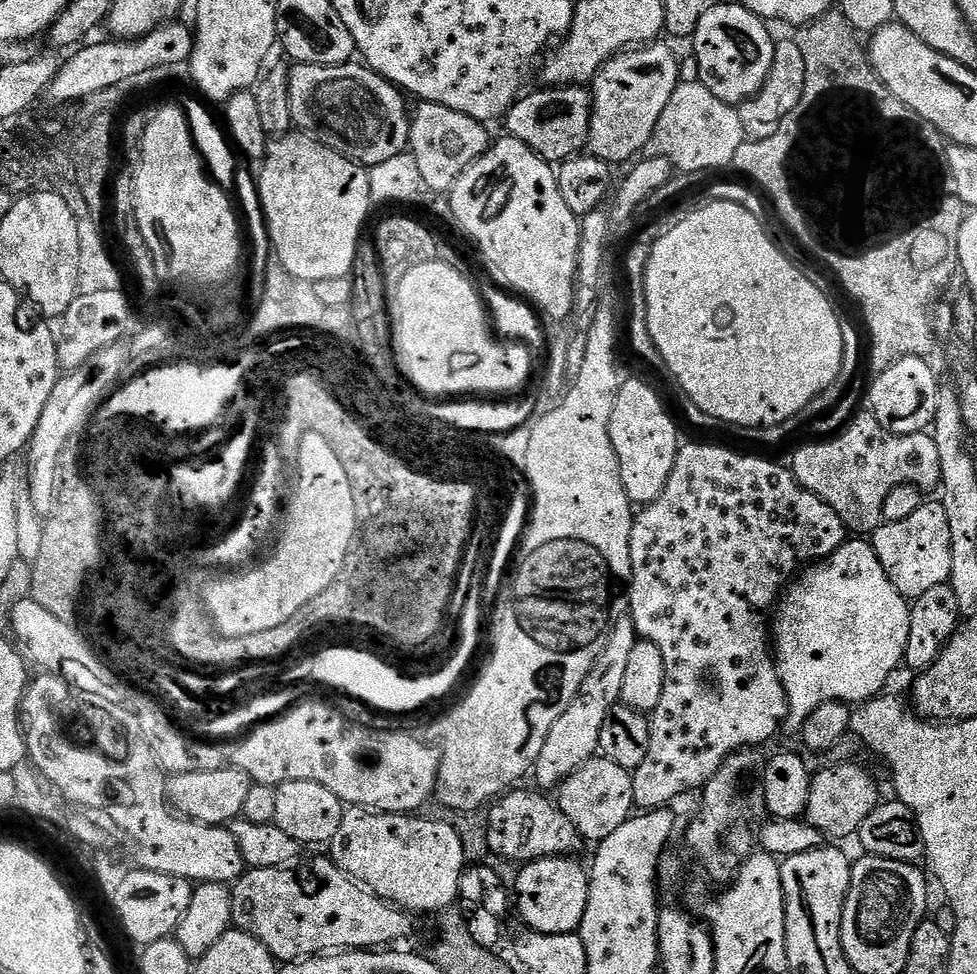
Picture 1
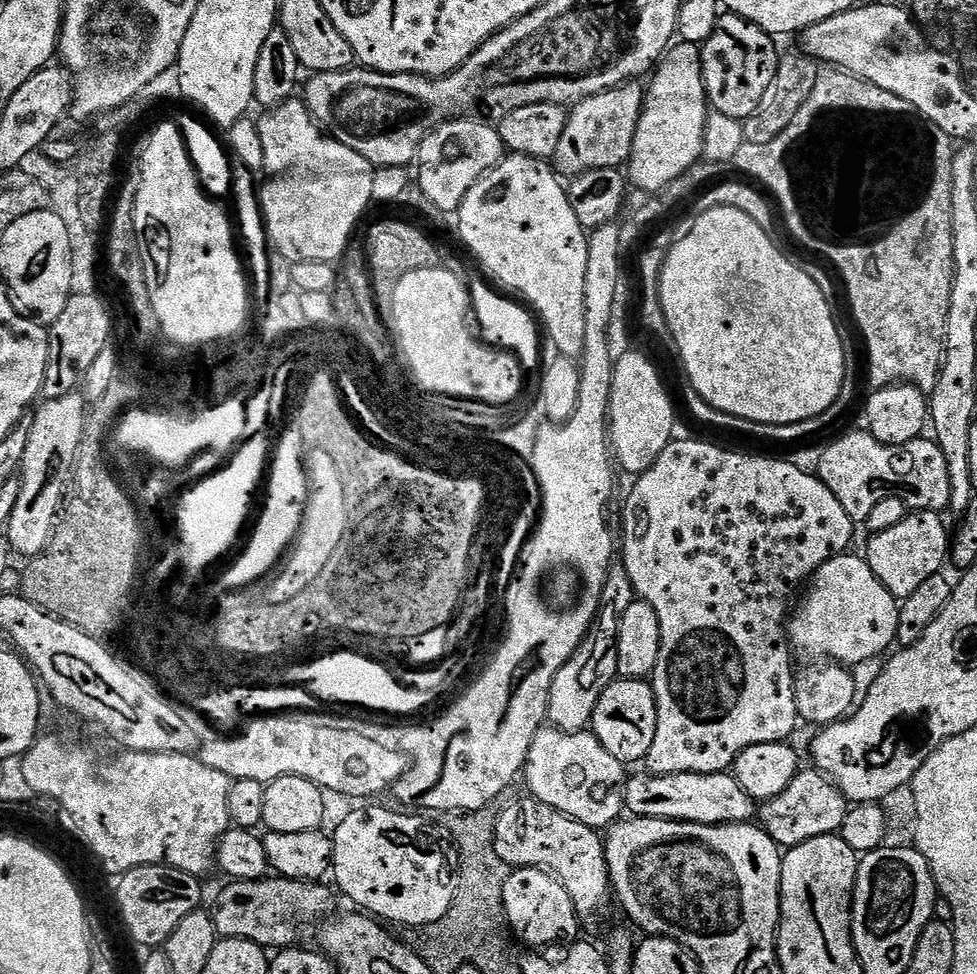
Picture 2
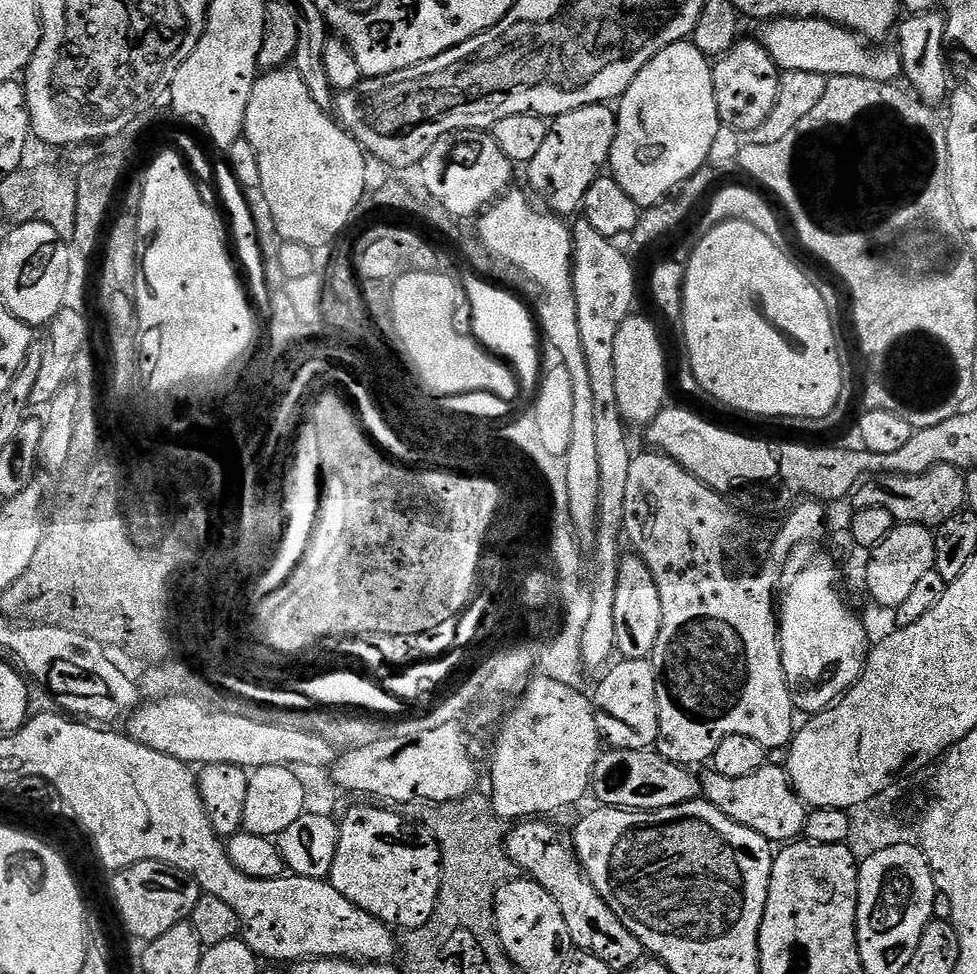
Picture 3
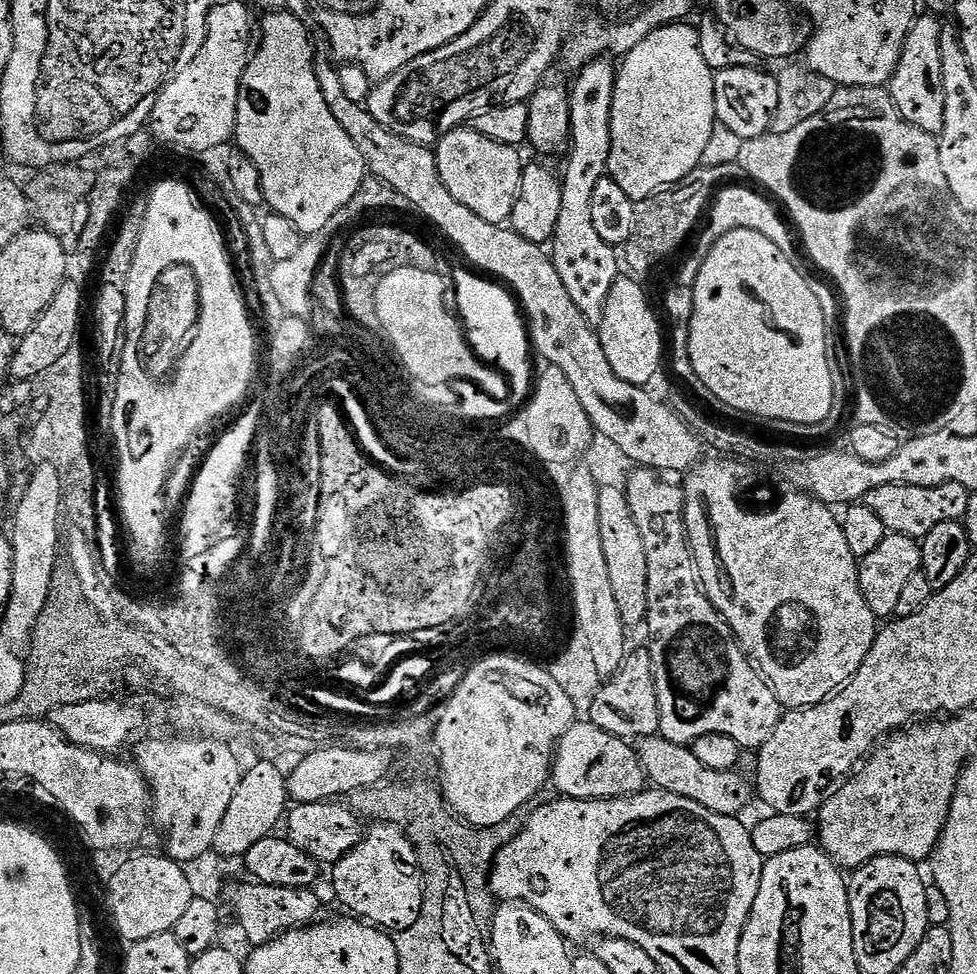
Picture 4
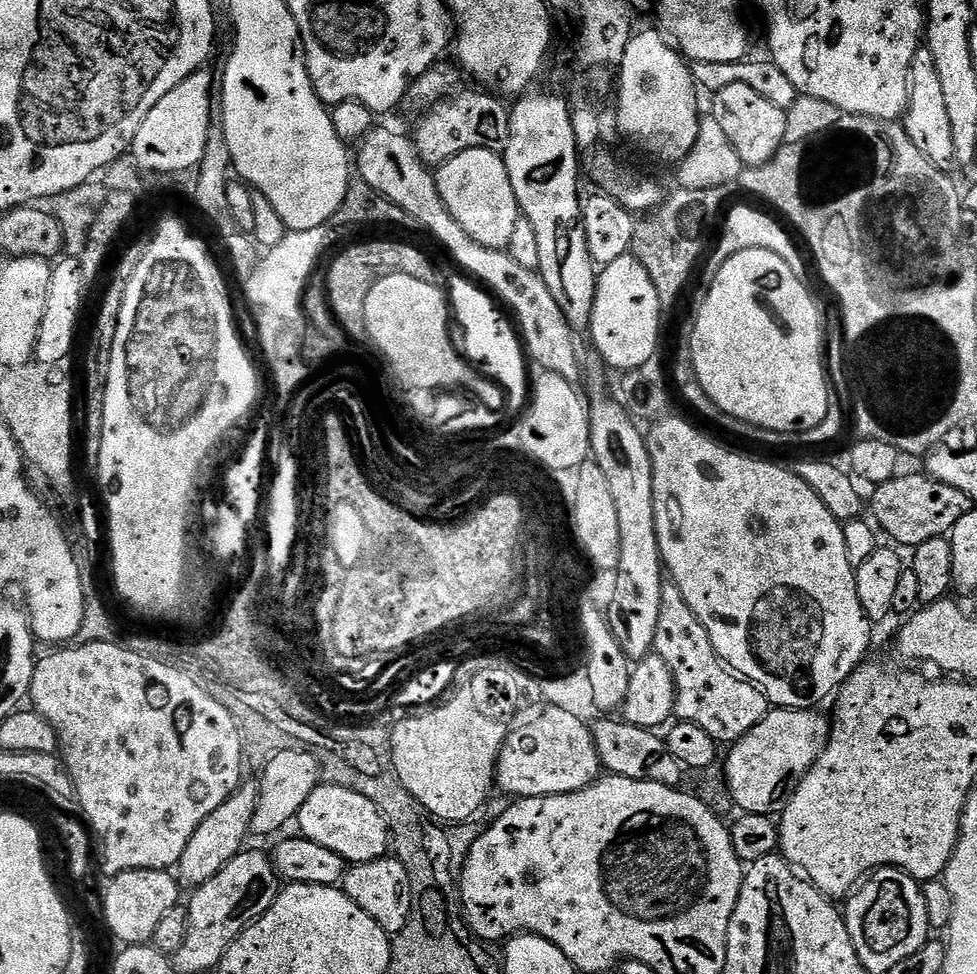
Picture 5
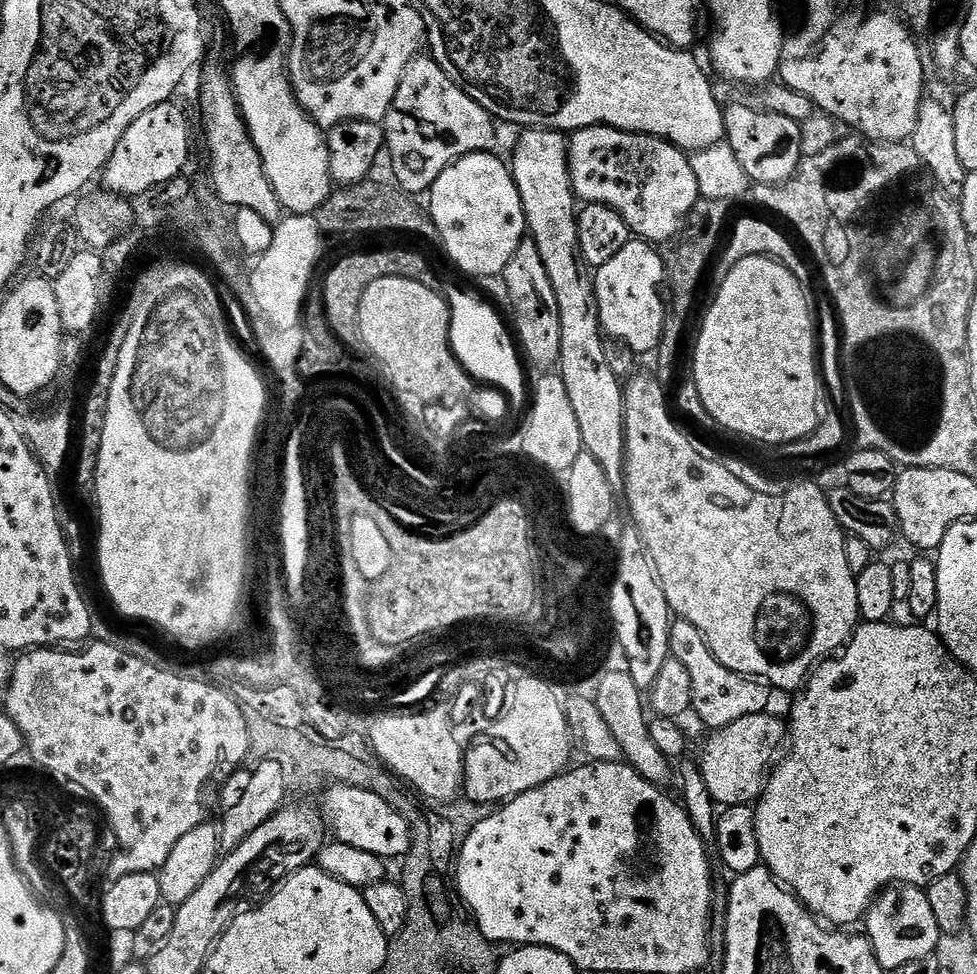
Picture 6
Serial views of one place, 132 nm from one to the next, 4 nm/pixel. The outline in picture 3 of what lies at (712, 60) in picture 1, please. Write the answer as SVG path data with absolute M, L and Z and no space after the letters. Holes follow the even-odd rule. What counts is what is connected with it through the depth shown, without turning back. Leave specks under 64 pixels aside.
M737 39L736 45L712 64L712 81L721 125L741 134L751 134L770 118L770 110L774 110L781 71L759 39L744 39Z

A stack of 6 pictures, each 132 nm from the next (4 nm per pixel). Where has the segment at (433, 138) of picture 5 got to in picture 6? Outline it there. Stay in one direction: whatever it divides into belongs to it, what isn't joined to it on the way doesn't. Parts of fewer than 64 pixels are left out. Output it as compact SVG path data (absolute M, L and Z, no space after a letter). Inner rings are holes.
M417 54L408 63L402 74L402 80L398 82L398 90L394 94L392 109L388 111L382 121L384 129L384 147L388 160L392 163L392 172L399 187L405 193L427 193L432 184L456 160L463 156L469 156L475 152L487 152L495 149L497 121L474 98L467 96L456 83L440 68L440 60Z

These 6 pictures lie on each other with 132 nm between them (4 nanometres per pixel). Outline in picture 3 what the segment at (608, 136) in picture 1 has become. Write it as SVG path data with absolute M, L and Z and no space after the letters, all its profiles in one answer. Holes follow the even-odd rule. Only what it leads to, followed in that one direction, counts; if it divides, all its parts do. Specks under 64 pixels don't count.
M608 104L582 106L555 117L546 134L546 142L542 142L538 154L526 162L527 191L547 211L561 218L575 217L584 207L586 190L590 190L597 176L605 171L615 137L616 114Z

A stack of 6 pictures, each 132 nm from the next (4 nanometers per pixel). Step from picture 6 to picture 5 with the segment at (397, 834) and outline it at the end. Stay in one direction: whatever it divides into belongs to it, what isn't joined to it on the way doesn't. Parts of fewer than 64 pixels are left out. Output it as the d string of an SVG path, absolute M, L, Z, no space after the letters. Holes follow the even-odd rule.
M340 782L319 784L310 798L302 802L294 824L300 827L299 835L303 839L332 850L349 865L382 860L390 852L388 824L379 812L379 806L361 792L344 788Z

